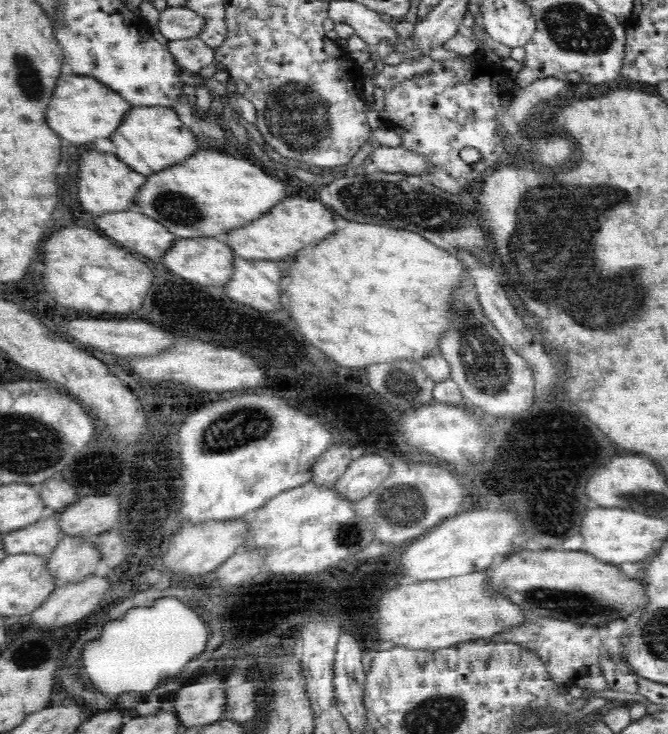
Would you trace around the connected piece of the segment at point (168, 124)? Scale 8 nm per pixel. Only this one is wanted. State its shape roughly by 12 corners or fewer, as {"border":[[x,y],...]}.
{"border":[[134,108],[111,136],[148,177],[203,148],[177,112]]}

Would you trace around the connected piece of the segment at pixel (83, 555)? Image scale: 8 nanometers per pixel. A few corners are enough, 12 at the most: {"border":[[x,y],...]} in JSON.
{"border":[[62,536],[48,557],[55,588],[92,578],[90,541]]}

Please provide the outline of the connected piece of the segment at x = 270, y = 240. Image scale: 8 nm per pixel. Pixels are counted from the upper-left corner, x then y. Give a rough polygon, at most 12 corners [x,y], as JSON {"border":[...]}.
{"border":[[288,197],[227,234],[249,261],[282,264],[339,231],[318,197]]}

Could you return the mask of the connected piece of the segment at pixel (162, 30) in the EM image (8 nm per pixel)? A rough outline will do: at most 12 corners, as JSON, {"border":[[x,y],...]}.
{"border":[[166,7],[156,29],[167,41],[200,37],[207,18]]}

